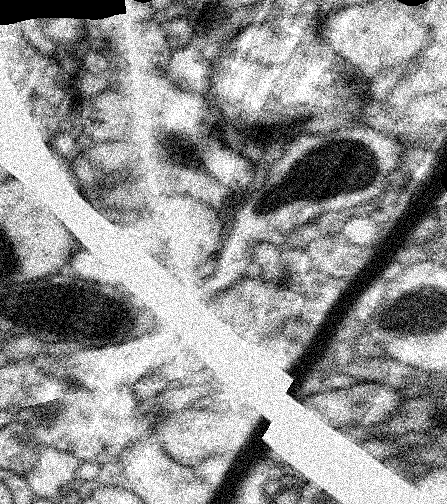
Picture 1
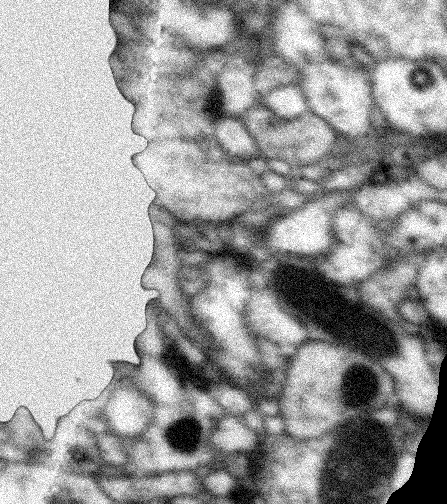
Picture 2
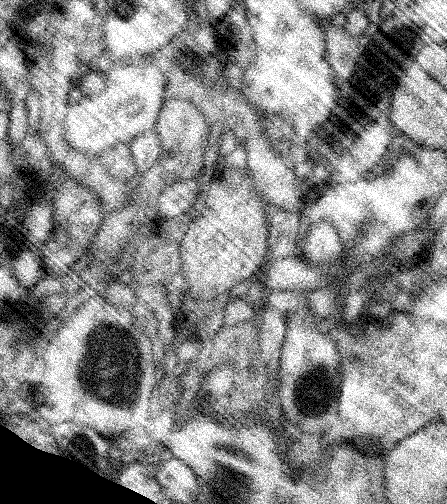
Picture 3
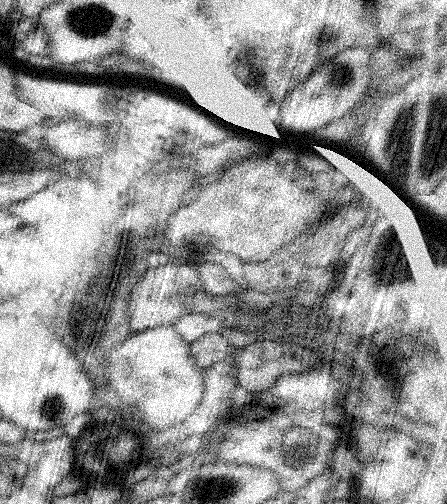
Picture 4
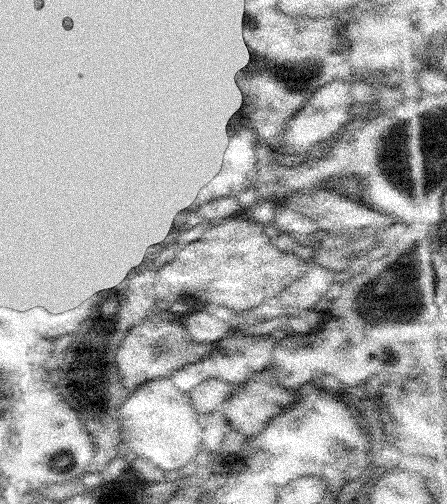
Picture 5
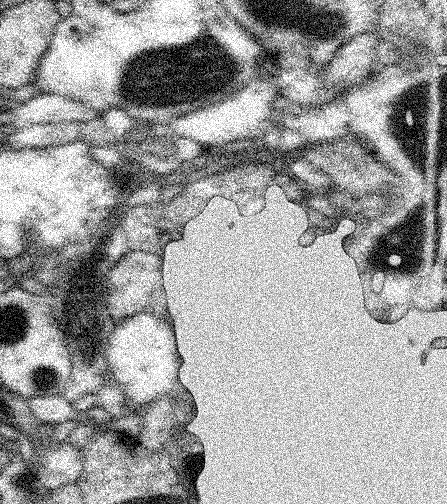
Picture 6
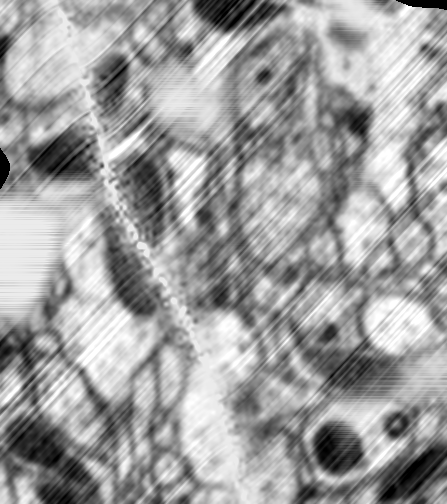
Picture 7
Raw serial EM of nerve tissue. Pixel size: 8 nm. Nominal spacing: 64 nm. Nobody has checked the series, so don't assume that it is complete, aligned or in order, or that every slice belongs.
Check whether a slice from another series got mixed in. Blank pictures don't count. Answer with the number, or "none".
none

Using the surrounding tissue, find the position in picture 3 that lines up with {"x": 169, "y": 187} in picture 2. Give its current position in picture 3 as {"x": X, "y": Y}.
{"x": 232, "y": 264}

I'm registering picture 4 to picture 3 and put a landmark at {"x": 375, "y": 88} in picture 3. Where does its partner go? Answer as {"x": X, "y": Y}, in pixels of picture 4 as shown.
{"x": 29, "y": 153}

